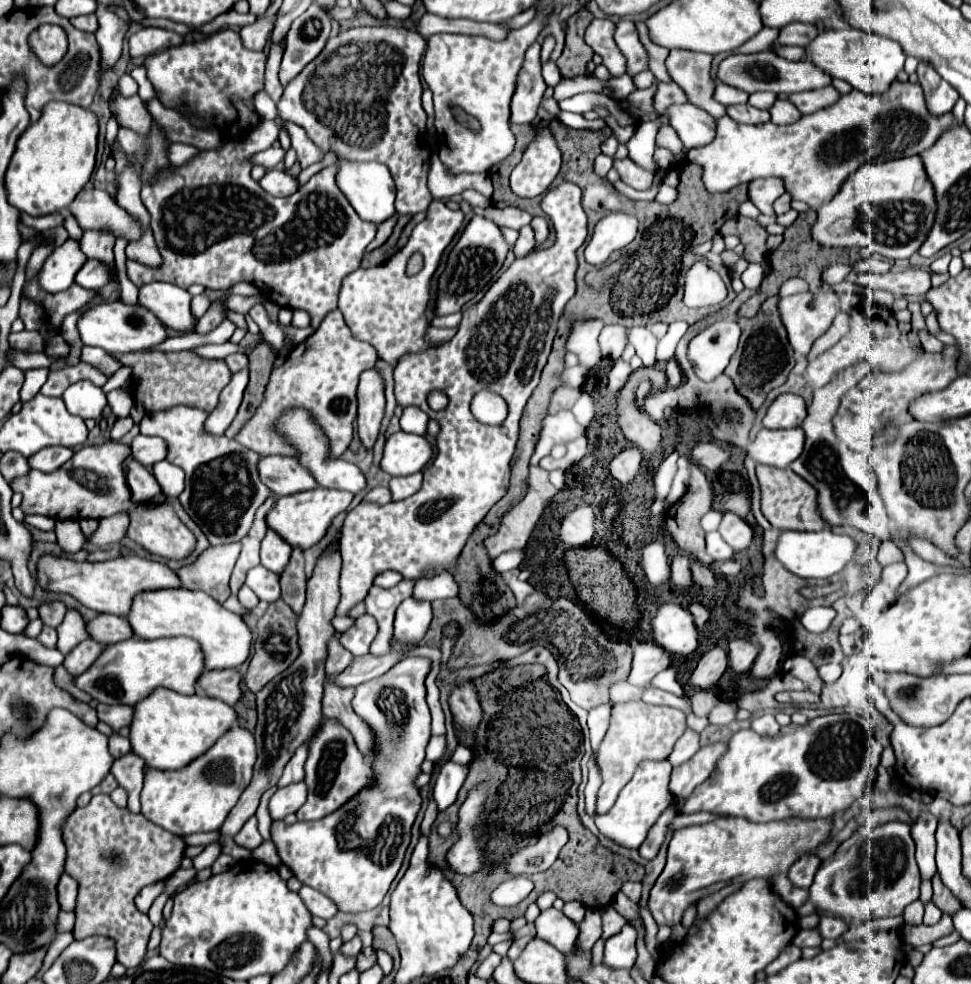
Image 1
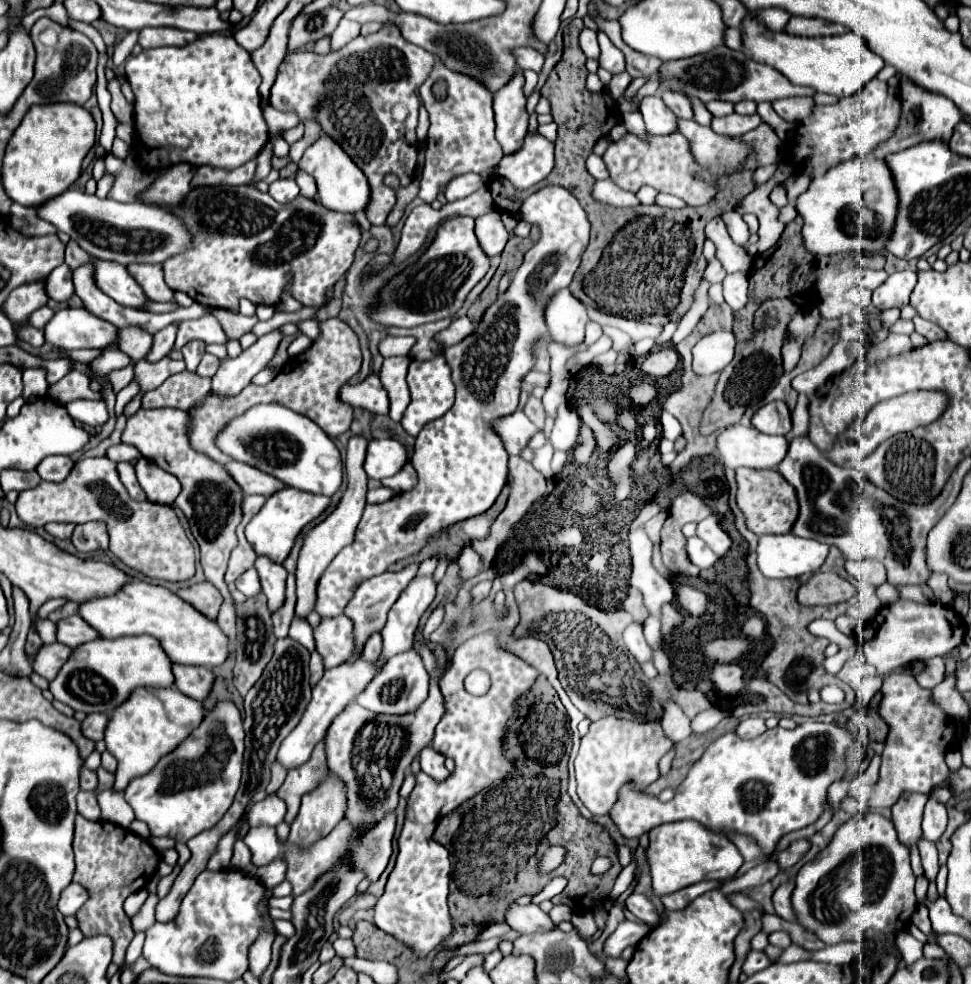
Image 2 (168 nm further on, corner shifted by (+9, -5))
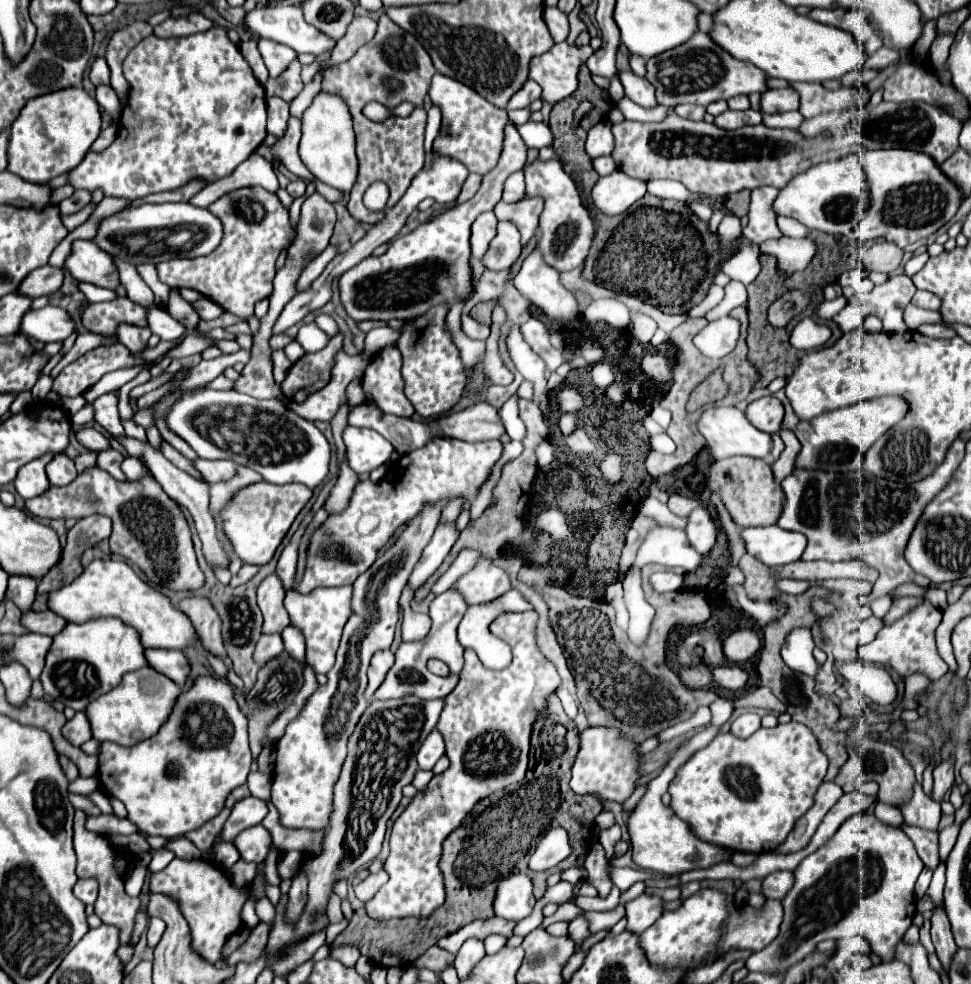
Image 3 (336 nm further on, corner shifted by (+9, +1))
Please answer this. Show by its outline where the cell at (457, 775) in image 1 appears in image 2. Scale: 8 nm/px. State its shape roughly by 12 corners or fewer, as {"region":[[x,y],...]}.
{"region":[[432,747],[422,749],[420,765],[434,781],[444,781],[450,771],[444,755]]}

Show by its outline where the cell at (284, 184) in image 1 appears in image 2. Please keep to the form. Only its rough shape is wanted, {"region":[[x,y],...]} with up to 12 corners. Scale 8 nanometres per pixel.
{"region":[[294,179],[270,183],[268,195],[288,203],[300,189]]}

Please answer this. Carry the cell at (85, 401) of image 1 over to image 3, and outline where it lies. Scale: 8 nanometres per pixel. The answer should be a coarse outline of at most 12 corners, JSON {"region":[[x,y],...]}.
{"region":[[114,393],[98,397],[94,419],[112,435],[124,437]]}

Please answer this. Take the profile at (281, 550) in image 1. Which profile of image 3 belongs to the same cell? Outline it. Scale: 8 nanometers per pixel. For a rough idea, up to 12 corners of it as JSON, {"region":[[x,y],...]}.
{"region":[[276,575],[258,587],[264,615],[262,633],[282,633],[290,625],[282,605],[284,587]]}

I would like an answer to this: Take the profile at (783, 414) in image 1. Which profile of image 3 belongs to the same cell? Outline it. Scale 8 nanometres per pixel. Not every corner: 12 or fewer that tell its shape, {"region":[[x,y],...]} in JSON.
{"region":[[762,397],[746,407],[758,431],[780,431],[784,407],[776,397]]}

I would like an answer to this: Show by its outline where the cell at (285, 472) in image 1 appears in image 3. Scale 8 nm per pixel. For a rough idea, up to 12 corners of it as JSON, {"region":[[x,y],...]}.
{"region":[[194,459],[194,467],[208,485],[230,479],[234,461]]}

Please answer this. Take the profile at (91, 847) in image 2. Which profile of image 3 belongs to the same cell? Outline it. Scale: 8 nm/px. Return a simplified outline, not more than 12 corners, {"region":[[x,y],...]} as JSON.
{"region":[[74,815],[76,875],[96,877],[94,913],[128,945],[140,901],[128,897],[116,849]]}

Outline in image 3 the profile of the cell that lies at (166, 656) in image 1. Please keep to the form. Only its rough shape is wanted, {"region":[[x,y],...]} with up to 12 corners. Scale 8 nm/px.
{"region":[[120,619],[68,621],[40,681],[74,711],[144,665]]}

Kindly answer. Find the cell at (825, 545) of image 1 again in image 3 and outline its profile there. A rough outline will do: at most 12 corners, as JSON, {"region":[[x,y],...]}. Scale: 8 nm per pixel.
{"region":[[772,527],[740,533],[746,553],[764,565],[800,559],[806,537]]}

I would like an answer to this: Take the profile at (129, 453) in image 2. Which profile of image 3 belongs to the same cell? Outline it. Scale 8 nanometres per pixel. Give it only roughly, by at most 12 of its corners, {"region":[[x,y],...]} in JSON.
{"region":[[94,427],[76,429],[74,437],[90,451],[110,447]]}

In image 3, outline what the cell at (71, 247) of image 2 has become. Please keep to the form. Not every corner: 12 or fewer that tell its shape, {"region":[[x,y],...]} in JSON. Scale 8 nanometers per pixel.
{"region":[[76,239],[64,267],[76,281],[120,285],[112,257]]}

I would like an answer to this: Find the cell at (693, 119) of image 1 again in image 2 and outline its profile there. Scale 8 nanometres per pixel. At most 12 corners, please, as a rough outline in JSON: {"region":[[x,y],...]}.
{"region":[[660,95],[642,99],[650,135],[676,133],[678,119]]}

